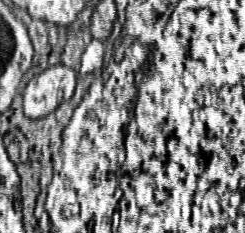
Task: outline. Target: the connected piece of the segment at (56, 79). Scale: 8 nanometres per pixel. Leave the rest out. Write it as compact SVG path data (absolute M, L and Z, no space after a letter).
M64 64L46 68L36 74L24 90L24 114L28 118L44 118L64 100L70 100L76 86L76 72Z

